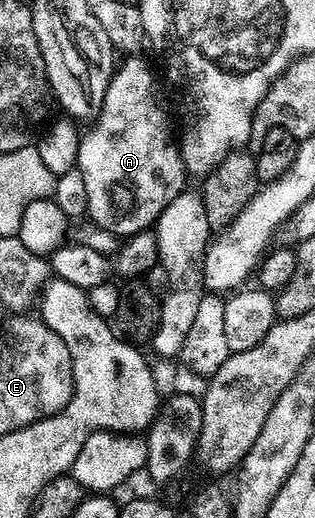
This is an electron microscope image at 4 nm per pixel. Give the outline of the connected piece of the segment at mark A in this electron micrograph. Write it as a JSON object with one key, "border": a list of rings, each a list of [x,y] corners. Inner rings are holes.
{"border":[[[127,55],[123,64],[113,69],[97,109],[98,121],[87,132],[85,129],[78,142],[76,168],[82,171],[86,208],[101,231],[119,238],[134,236],[157,221],[168,199],[158,172],[170,172],[180,164],[171,137],[166,137],[166,116],[154,97],[154,76],[140,57]]]}

